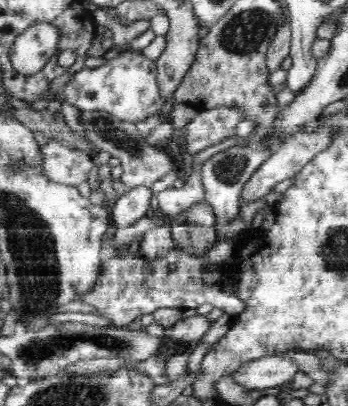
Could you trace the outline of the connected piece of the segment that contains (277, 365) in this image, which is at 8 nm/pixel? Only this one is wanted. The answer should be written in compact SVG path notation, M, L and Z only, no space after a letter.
M279 354L242 364L232 373L232 379L247 390L261 390L289 382L298 370L290 358Z

